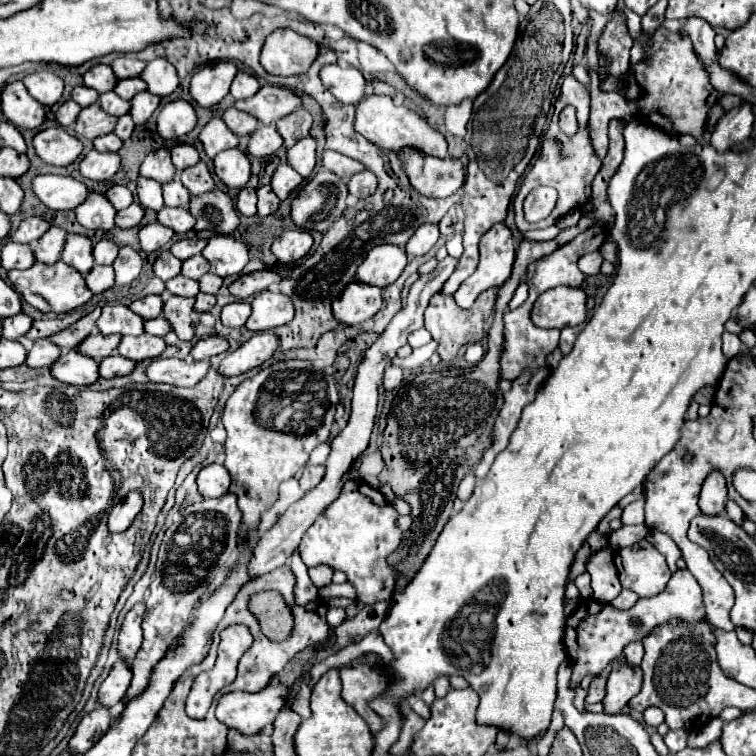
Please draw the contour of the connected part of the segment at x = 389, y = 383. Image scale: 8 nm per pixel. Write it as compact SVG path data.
M388 364L385 368L385 382L383 388L385 390L393 390L398 388L403 380L403 369L399 366Z

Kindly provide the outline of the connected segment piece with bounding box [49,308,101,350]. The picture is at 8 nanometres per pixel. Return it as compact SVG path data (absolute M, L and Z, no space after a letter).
M95 308L91 314L87 314L85 318L81 318L79 322L75 322L73 326L49 336L49 340L53 344L57 344L59 348L67 348L67 350L73 350L77 348L97 326L97 318L101 316L101 308Z

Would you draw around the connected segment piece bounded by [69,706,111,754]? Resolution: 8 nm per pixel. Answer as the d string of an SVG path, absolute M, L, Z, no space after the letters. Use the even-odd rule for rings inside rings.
M97 706L89 714L85 714L69 740L69 752L73 754L85 754L107 730L111 724L111 710L105 710L105 706Z

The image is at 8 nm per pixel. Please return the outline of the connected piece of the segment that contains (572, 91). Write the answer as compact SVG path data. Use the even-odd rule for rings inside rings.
M565 76L563 84L561 84L561 94L559 98L555 100L553 104L553 116L551 116L551 126L547 128L547 132L541 136L541 152L537 156L537 160L533 162L531 170L525 174L525 180L519 188L519 194L515 198L515 224L519 228L519 232L525 232L525 220L521 218L523 216L523 198L521 196L527 196L533 188L537 186L553 186L559 194L557 198L557 206L553 208L553 212L539 224L535 224L537 228L547 228L547 226L553 226L565 212L573 210L573 208L579 208L583 206L589 198L591 198L591 182L593 178L597 176L599 168L601 168L601 158L595 154L593 150L593 144L591 144L591 138L589 138L589 108L591 108L591 96L589 96L589 90L579 84L573 76ZM565 104L573 104L577 108L577 120L579 120L579 130L577 134L573 136L567 136L565 132L561 132L559 124L557 124L557 116L561 112L561 108Z

